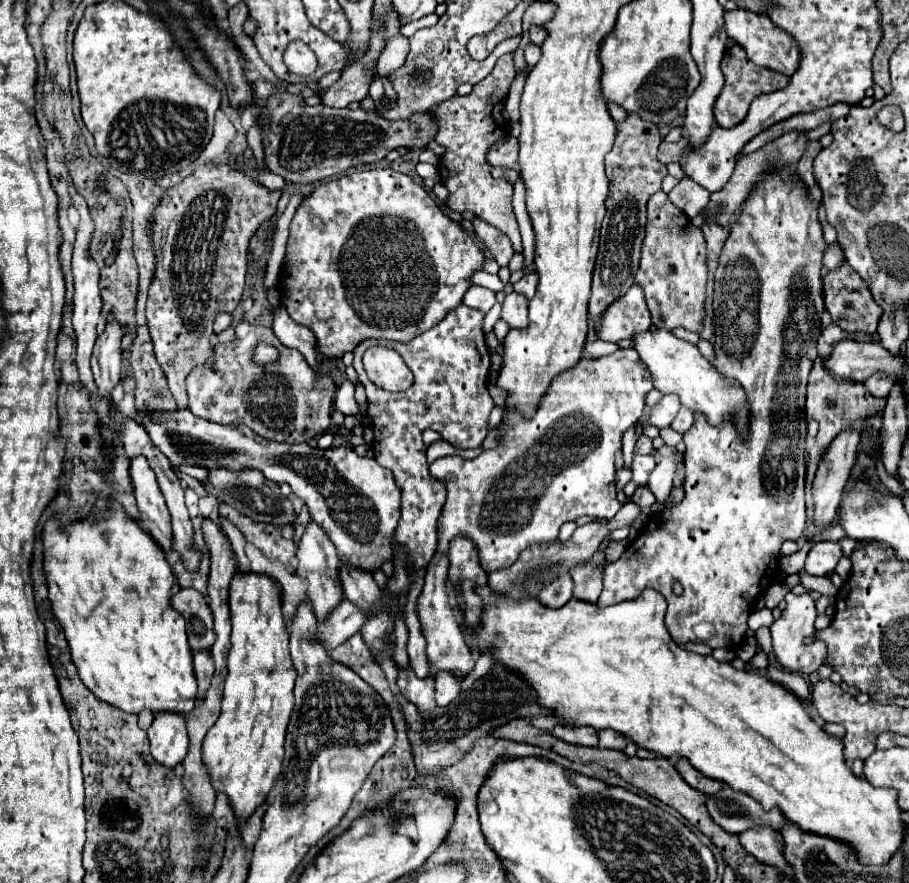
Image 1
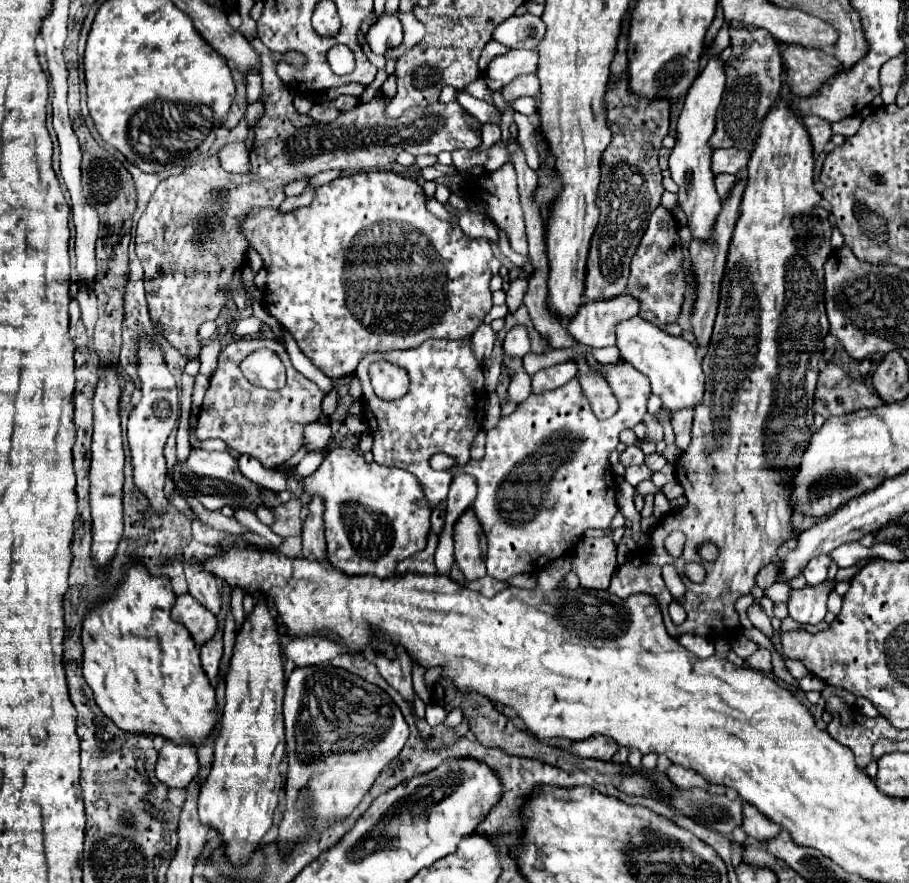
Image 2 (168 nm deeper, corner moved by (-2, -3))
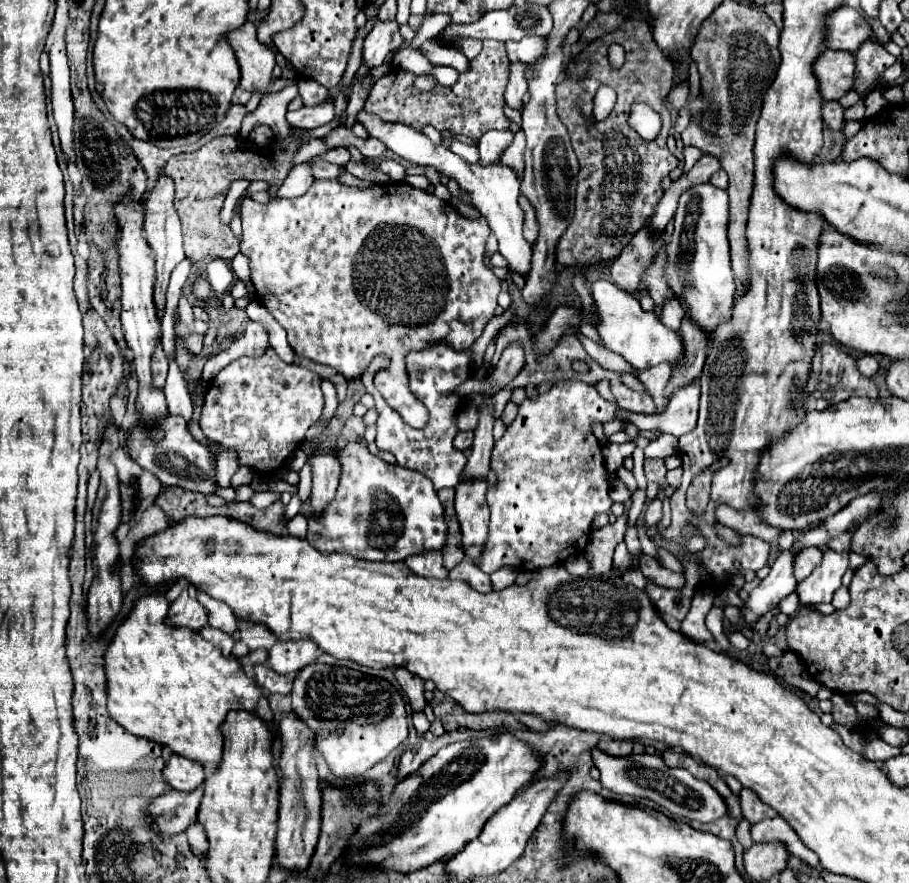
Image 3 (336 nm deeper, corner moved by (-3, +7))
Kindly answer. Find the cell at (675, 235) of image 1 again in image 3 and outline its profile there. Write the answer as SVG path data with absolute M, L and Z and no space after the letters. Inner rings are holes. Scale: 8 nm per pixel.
M639 229L623 253L611 265L611 281L629 291L637 293L641 281L655 261L655 253L665 245L665 233L651 233L649 229Z

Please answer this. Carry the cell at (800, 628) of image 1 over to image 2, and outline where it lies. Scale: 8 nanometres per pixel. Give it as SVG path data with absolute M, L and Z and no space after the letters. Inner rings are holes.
M828 579L822 585L804 585L802 589L794 589L788 599L790 617L798 623L820 623L828 611L826 599L832 593L832 589L834 583Z

